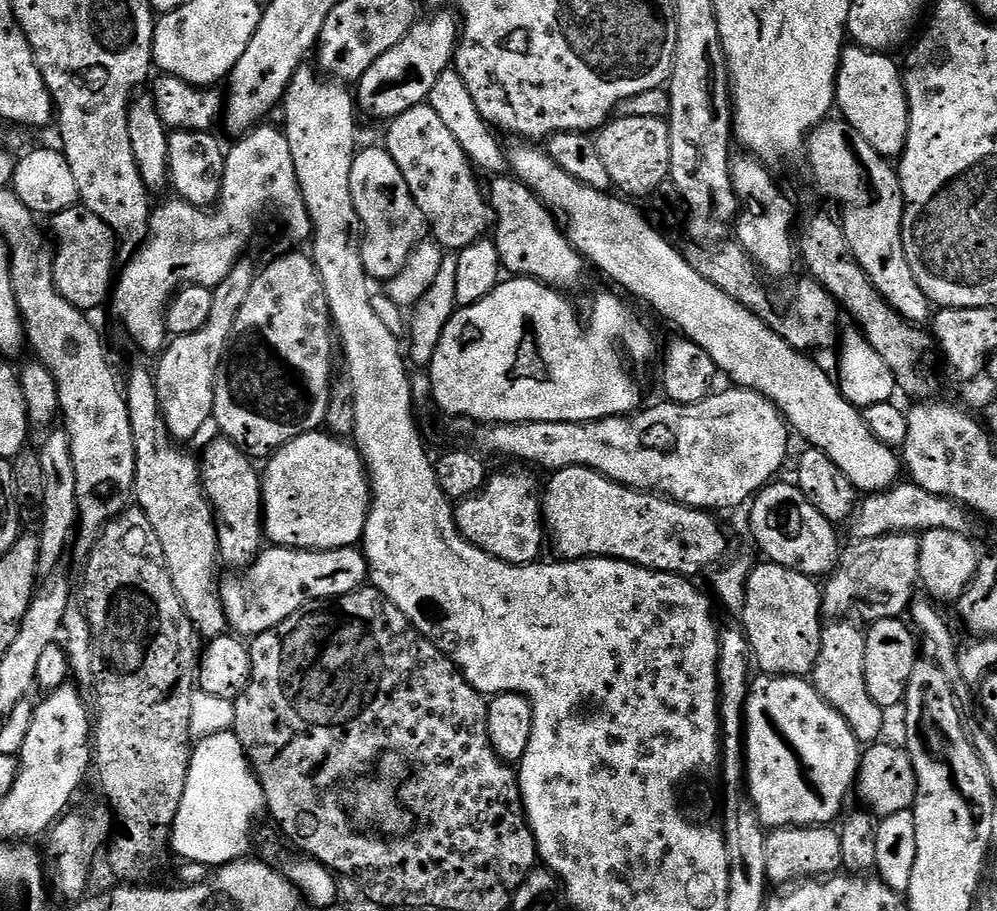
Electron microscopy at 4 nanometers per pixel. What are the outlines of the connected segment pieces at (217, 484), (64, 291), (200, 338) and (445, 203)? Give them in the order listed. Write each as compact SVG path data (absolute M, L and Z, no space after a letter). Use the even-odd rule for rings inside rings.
M223 438L216 441L204 452L200 464L200 482L208 503L216 515L216 533L220 558L232 570L247 570L256 555L265 547L264 535L264 485L261 473L252 465L253 457L237 444Z
M83 206L56 213L51 217L50 224L56 231L56 248L54 244L52 261L54 282L66 302L85 314L91 313L91 308L109 299L114 288L114 264L118 261L116 233L110 230L110 226L106 226L106 222L102 222L102 218L98 218L98 214Z
M241 258L236 265L222 278L222 282L212 289L214 302L210 309L210 322L202 326L202 330L194 330L194 334L174 336L167 341L163 352L159 353L160 365L154 368L156 378L156 393L160 403L160 413L164 415L164 421L168 427L168 433L177 442L192 440L204 428L204 423L212 420L212 407L214 406L214 390L216 379L220 373L220 364L224 361L224 353L228 350L228 339L234 326L234 318L238 318L238 310L246 303L246 294L250 294L250 286L256 281L257 265L252 265L248 258Z
M425 102L406 110L406 114L395 116L387 128L388 137L382 140L383 147L387 148L390 158L394 158L394 166L402 170L402 178L406 178L406 186L410 186L410 194L418 210L422 210L431 239L449 252L459 252L461 248L481 239L487 233L484 231L487 228L489 231L490 228L488 197L482 187L482 180L480 184L477 169L463 152L454 135L450 134L449 127L438 118L438 114Z

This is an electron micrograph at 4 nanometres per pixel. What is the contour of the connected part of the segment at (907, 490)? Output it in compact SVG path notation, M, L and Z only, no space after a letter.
M897 482L885 492L865 495L859 501L850 521L850 527L852 527L851 539L858 541L888 536L891 532L923 534L939 528L954 530L954 534L976 538L981 525L974 513L969 508L964 507L963 504L959 504L957 500L951 500L938 494L930 494L930 490L922 490L922 486L911 482Z

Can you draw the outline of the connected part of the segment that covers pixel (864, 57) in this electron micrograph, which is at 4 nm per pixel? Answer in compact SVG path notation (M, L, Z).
M859 46L845 47L840 54L840 69L836 75L835 107L838 112L840 108L839 115L842 119L851 128L858 130L858 134L862 134L862 138L866 138L866 142L870 142L870 146L874 146L880 156L896 158L904 151L908 141L908 95L904 89L901 65L897 61L895 64L890 57L891 55L871 52L868 48Z

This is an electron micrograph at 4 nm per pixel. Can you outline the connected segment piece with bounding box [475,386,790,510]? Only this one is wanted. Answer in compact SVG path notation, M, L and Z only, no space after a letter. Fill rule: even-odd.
M728 386L725 392L721 390L713 391L711 396L707 396L702 402L693 404L674 404L663 402L656 404L653 408L645 407L627 416L611 416L605 420L595 420L589 424L575 424L574 422L522 422L521 424L489 424L477 427L476 440L485 448L483 451L501 452L504 456L513 456L516 460L525 460L528 464L537 464L540 468L555 470L557 468L569 468L570 466L582 466L595 472L602 473L606 478L614 482L624 484L628 488L636 488L640 492L650 492L659 494L669 500L676 500L680 504L685 504L687 508L703 508L705 510L717 510L716 508L740 508L751 501L757 492L761 492L766 485L773 483L777 479L776 471L784 464L784 459L788 456L788 436L790 437L790 425L774 404L771 404L766 397L758 394L749 388L738 388Z

